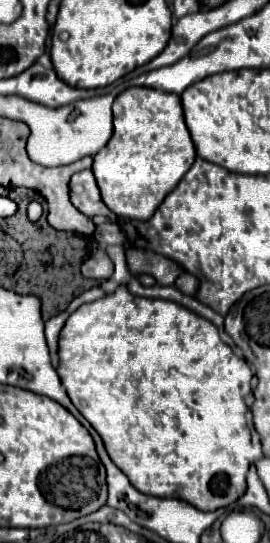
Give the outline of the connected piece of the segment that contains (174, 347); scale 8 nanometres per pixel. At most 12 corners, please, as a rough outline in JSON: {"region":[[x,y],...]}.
{"region":[[118,286],[56,372],[146,496],[246,492],[252,370]]}

